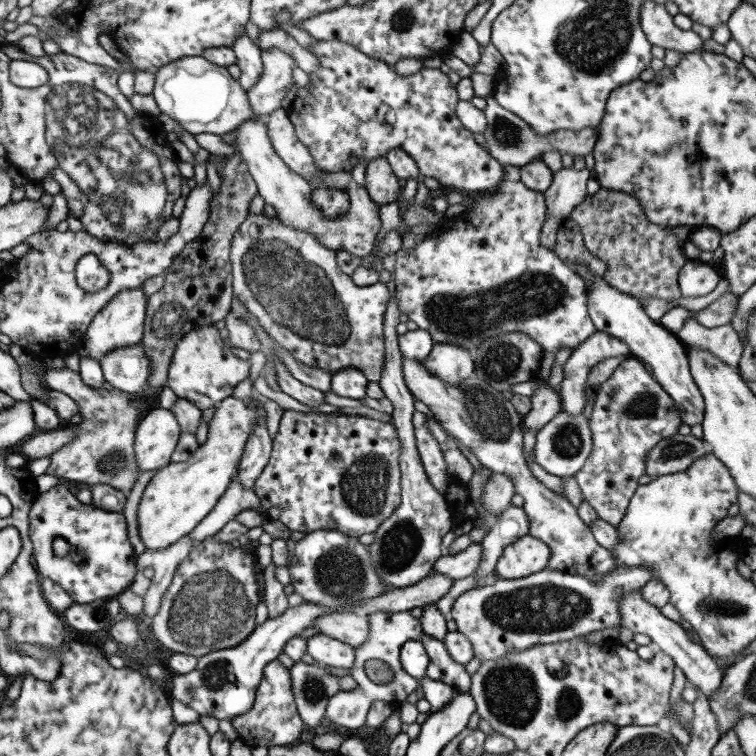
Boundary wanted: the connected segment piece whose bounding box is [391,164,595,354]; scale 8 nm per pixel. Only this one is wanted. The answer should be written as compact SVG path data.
M503 164L503 180L499 182L499 188L495 188L493 192L481 192L481 194L474 194L473 204L465 209L459 215L447 219L439 226L439 230L434 231L431 236L425 236L425 240L417 242L413 250L403 250L399 248L395 252L395 269L393 270L395 301L399 312L407 314L407 318L411 322L415 322L418 329L427 331L431 335L433 342L459 345L463 349L473 351L481 341L487 339L489 336L495 336L499 333L519 331L523 332L535 343L539 343L542 352L552 352L555 354L559 349L569 347L571 352L573 349L591 336L595 332L593 323L587 314L587 294L589 294L589 287L587 283L579 277L574 270L557 258L557 255L552 249L543 248L539 246L540 228L545 216L545 198L541 192L535 192L529 188L525 188L519 182L519 166L511 166L511 164Z

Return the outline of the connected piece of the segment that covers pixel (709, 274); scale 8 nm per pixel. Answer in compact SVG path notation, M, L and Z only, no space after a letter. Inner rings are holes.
M697 258L686 260L677 276L681 297L697 298L709 294L719 282L717 272Z

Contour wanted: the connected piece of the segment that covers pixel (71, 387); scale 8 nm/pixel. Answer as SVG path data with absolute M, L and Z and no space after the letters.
M48 367L43 371L44 383L50 390L59 391L77 403L77 414L82 419L73 426L73 440L49 456L46 476L53 476L62 483L82 482L88 486L106 484L118 492L128 494L139 475L135 467L133 441L137 423L142 416L127 392L121 392L105 382L103 388L89 388L79 374L70 369Z

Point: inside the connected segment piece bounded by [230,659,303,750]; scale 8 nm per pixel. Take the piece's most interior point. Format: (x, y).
(272, 721)

